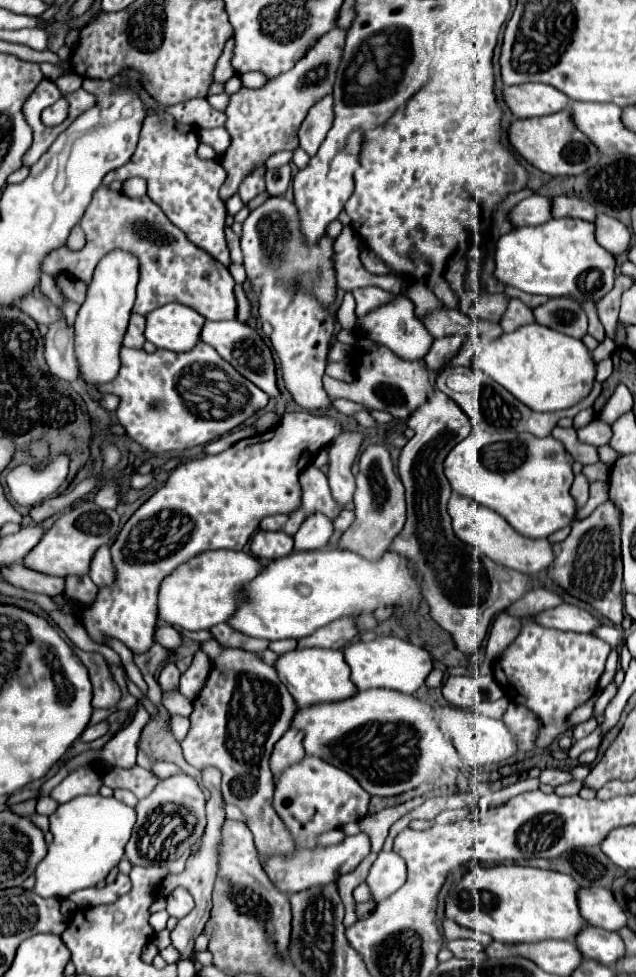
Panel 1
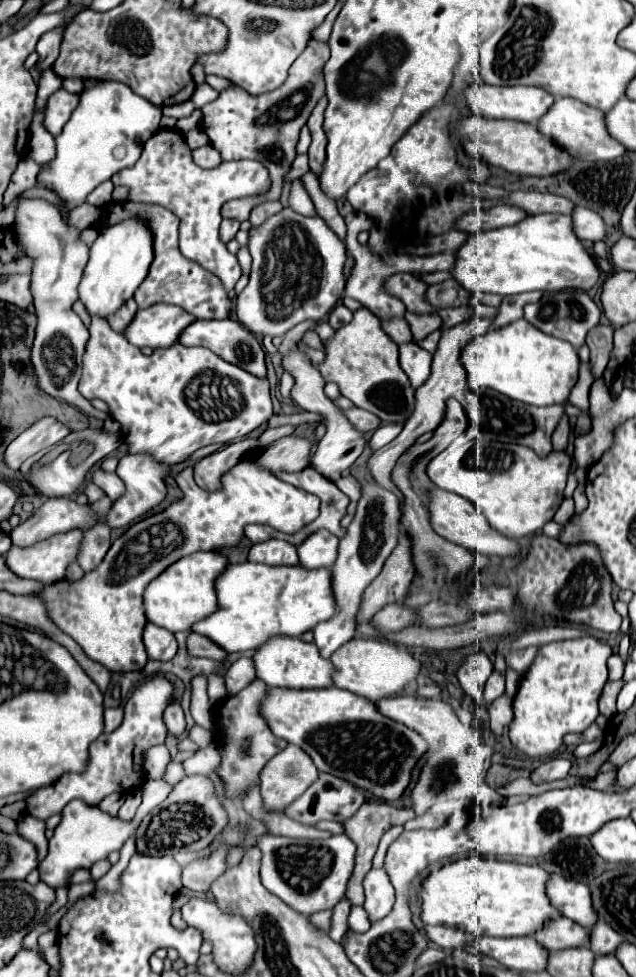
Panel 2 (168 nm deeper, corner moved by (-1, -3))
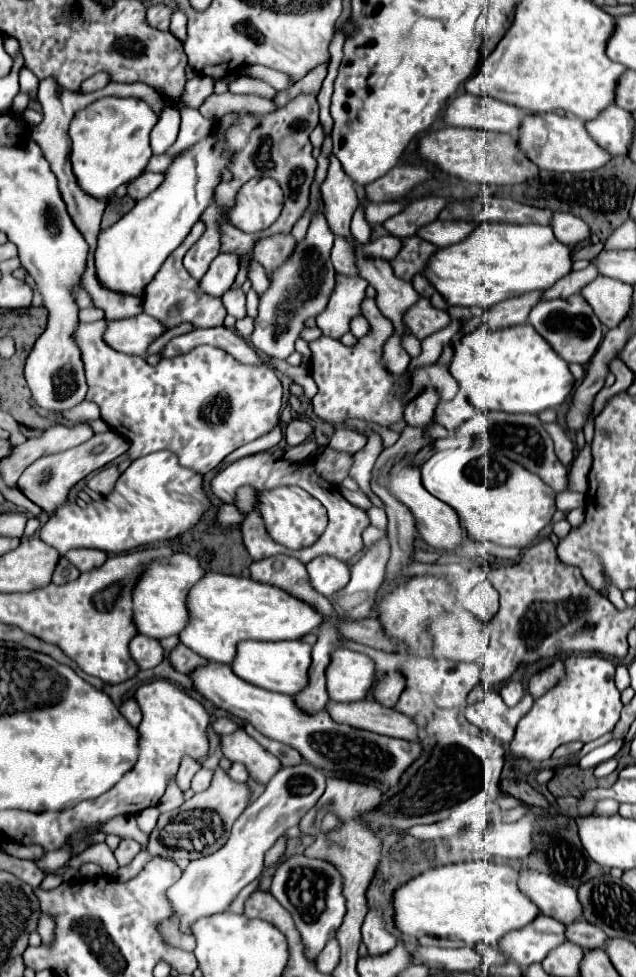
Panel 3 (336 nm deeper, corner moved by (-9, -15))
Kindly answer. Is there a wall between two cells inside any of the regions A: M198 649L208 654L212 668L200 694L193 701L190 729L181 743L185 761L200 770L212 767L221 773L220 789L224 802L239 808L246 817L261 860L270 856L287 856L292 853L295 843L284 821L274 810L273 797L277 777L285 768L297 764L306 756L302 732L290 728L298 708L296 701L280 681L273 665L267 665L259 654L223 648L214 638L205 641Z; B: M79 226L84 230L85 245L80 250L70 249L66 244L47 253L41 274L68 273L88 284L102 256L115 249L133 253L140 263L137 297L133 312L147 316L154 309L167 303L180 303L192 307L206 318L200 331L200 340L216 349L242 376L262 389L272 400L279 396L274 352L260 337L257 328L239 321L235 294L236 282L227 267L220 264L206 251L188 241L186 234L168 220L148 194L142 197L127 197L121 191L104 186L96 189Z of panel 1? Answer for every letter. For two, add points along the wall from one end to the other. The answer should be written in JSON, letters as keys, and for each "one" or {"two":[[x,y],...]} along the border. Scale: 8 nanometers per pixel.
{"A":{"two":[[289,727],[273,745],[268,760],[269,769],[274,780]]},"B":{"two":[[235,318],[220,320],[206,320]]}}

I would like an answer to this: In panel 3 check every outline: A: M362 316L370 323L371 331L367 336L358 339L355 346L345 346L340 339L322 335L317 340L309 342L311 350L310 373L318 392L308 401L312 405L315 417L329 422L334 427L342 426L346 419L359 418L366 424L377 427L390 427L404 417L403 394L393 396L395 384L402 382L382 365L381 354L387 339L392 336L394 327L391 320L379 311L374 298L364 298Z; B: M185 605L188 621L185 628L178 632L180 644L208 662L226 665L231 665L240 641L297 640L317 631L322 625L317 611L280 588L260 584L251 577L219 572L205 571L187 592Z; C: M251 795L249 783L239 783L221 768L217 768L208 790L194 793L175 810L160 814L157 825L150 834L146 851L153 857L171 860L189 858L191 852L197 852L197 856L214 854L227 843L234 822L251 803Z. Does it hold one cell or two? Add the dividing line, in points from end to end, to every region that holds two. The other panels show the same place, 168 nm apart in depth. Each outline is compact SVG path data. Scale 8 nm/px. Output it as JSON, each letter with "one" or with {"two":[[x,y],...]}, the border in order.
{"A":"one","B":"one","C":"one"}

